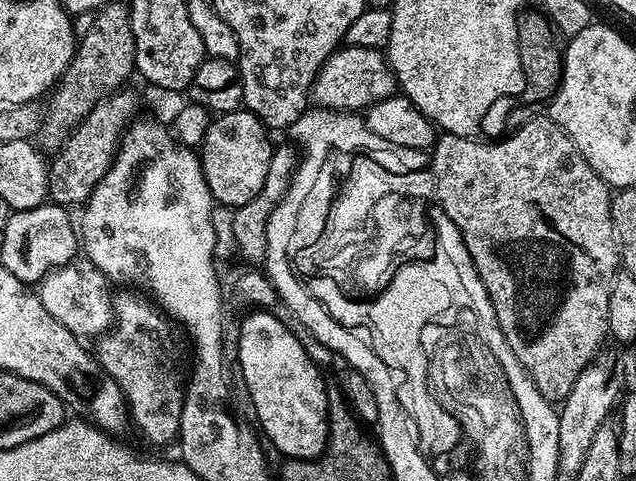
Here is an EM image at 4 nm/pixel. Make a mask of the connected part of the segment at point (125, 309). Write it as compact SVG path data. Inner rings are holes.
M124 289L114 299L114 325L98 339L100 351L98 358L104 372L115 381L128 402L128 413L133 428L137 427L152 443L168 443L180 434L180 418L184 404L184 389L186 386L186 363L184 367L184 351L176 344L176 335L172 332L174 323L171 318L165 317L160 308L151 298L141 297L131 290Z

